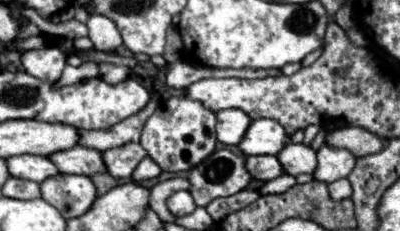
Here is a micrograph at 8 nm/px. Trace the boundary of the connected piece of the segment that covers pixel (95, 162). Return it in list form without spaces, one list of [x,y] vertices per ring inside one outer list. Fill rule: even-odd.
[[[81,145],[67,151],[53,153],[49,159],[57,165],[59,173],[75,173],[75,175],[89,175],[89,177],[95,173],[107,173],[101,151]]]

